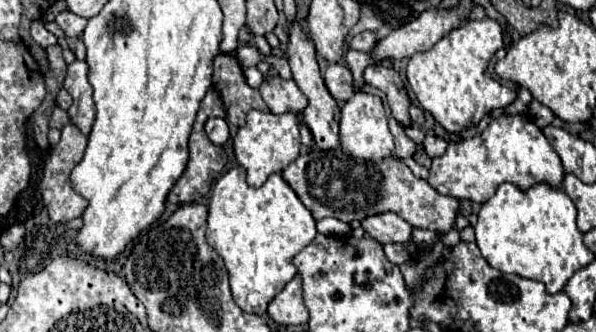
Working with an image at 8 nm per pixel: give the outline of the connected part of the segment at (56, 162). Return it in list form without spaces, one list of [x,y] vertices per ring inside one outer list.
[[[67,124],[63,130],[61,130],[61,140],[59,144],[51,150],[51,156],[49,160],[45,162],[45,170],[43,170],[43,178],[41,178],[41,184],[39,184],[39,190],[41,190],[41,196],[43,196],[43,202],[45,202],[45,208],[49,212],[49,218],[53,222],[63,222],[65,220],[73,220],[73,218],[79,218],[83,214],[83,210],[87,208],[87,200],[83,196],[79,196],[77,192],[73,192],[71,184],[69,184],[69,174],[71,170],[75,168],[75,164],[79,164],[79,160],[83,158],[83,152],[85,152],[85,146],[87,146],[87,136],[83,136],[79,132],[77,126],[73,124]]]

